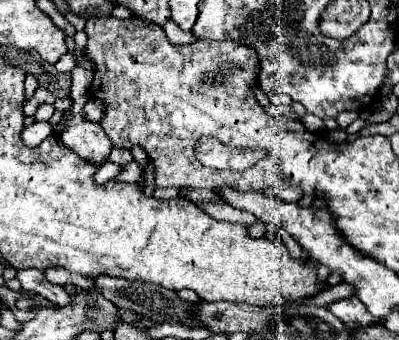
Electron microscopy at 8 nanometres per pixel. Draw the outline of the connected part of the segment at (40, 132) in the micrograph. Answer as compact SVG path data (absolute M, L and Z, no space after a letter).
M36 121L34 125L30 125L22 131L22 139L24 139L24 143L28 143L28 147L36 147L36 143L46 139L50 133L52 133L50 121Z

